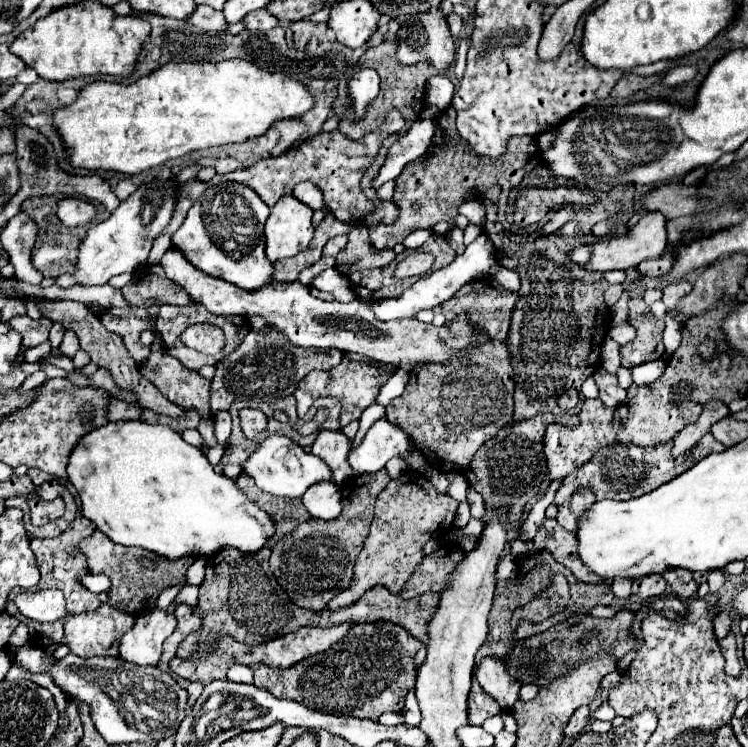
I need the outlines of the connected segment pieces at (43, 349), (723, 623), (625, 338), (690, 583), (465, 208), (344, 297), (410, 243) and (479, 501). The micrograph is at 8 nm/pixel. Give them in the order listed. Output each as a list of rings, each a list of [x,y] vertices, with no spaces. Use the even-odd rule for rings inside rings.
[[[49,340],[41,343],[40,345],[31,348],[25,353],[25,362],[32,363],[36,362],[39,359],[43,358],[51,350],[51,344]]]
[[[719,613],[717,617],[715,617],[715,621],[713,621],[715,625],[713,625],[713,629],[715,629],[715,635],[717,635],[717,639],[723,639],[729,631],[731,631],[731,617],[727,615],[727,613]]]
[[[621,323],[621,325],[613,325],[609,329],[609,337],[613,341],[617,341],[619,345],[627,345],[629,341],[635,339],[635,329],[629,323]]]
[[[669,569],[669,571],[663,573],[663,577],[667,579],[669,587],[673,589],[673,593],[679,599],[689,601],[697,595],[697,583],[693,581],[691,571],[687,571],[687,569]]]
[[[481,200],[467,201],[459,207],[459,213],[465,215],[471,223],[477,223],[477,225],[483,225],[485,221],[485,207]]]
[[[329,267],[321,275],[317,275],[313,279],[311,287],[317,287],[321,291],[329,291],[341,303],[349,303],[349,301],[357,299],[357,295],[353,295],[353,289],[349,287],[349,279],[345,275],[341,275],[335,267]]]
[[[417,229],[417,231],[413,231],[411,235],[407,235],[405,237],[405,241],[403,241],[403,245],[405,245],[405,249],[409,249],[409,251],[413,251],[413,249],[419,249],[429,237],[431,237],[431,229]]]
[[[473,487],[467,489],[467,501],[469,501],[469,507],[471,507],[471,517],[485,517],[485,501],[483,501],[483,495],[477,493]]]

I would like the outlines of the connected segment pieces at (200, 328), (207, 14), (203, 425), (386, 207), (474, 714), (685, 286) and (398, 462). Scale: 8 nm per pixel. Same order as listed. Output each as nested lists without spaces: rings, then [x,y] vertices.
[[[197,323],[183,333],[183,343],[201,353],[217,353],[223,349],[225,337],[219,327]]]
[[[199,5],[189,17],[189,23],[195,25],[199,31],[227,31],[229,27],[223,13],[211,9],[209,5]]]
[[[201,418],[197,429],[206,441],[208,447],[215,445],[214,422],[212,420]]]
[[[377,201],[375,211],[371,215],[367,215],[365,223],[381,223],[381,221],[393,223],[397,219],[397,215],[399,215],[399,211],[397,211],[397,205],[393,201],[383,201],[383,203]]]
[[[475,685],[475,689],[469,693],[469,723],[471,725],[483,725],[483,721],[487,717],[493,717],[497,713],[501,713],[501,707],[495,699],[487,697],[481,687]]]
[[[677,281],[677,283],[671,283],[671,285],[665,285],[663,287],[663,303],[667,307],[675,307],[679,305],[679,301],[689,295],[689,291],[693,289],[693,285],[689,281]]]
[[[395,457],[395,459],[389,459],[389,461],[387,461],[385,469],[387,469],[387,473],[389,473],[391,479],[399,479],[409,467],[407,467],[407,463],[405,463],[401,457]]]

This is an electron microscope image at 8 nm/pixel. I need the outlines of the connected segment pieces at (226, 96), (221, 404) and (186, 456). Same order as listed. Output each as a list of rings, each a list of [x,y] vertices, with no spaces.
[[[227,59],[221,63],[167,63],[165,67],[141,77],[131,85],[97,81],[79,91],[73,105],[55,113],[55,125],[63,137],[67,149],[71,149],[69,161],[73,167],[97,171],[121,171],[135,175],[151,167],[163,165],[169,159],[183,157],[191,151],[209,149],[215,145],[243,143],[253,137],[261,137],[275,121],[295,119],[313,107],[313,93],[299,81],[293,81],[281,73],[261,71],[257,65],[241,59]]]
[[[263,327],[261,331],[249,331],[245,341],[225,359],[217,363],[215,377],[211,379],[211,411],[229,409],[233,401],[255,401],[273,403],[285,395],[295,393],[299,381],[313,369],[329,371],[341,363],[343,353],[333,349],[301,349],[289,343],[277,329]]]
[[[115,421],[87,433],[73,449],[67,465],[67,479],[77,489],[83,515],[95,523],[113,543],[141,547],[169,561],[195,555],[213,555],[225,547],[233,547],[245,555],[261,551],[275,535],[271,517],[239,491],[237,483],[217,473],[205,453],[183,441],[179,433],[167,425],[149,425],[143,421]]]

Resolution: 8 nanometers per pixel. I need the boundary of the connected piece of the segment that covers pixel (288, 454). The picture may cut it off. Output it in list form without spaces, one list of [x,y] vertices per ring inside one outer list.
[[[283,435],[265,437],[257,449],[249,455],[249,459],[241,467],[243,475],[251,477],[261,491],[267,491],[277,497],[301,497],[313,483],[331,479],[329,467],[311,453],[305,453],[301,445]]]

